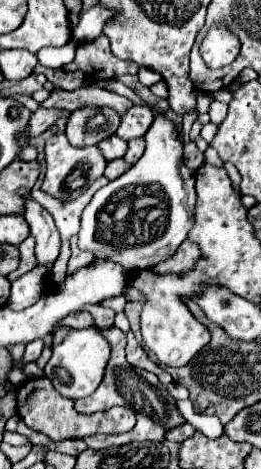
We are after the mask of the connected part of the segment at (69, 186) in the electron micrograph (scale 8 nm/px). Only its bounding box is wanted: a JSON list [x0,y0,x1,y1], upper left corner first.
[41,134,107,202]

